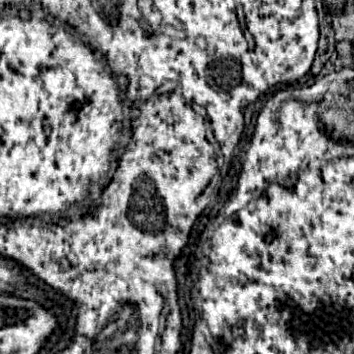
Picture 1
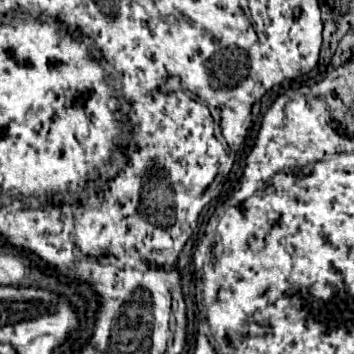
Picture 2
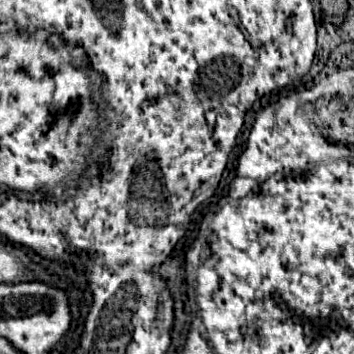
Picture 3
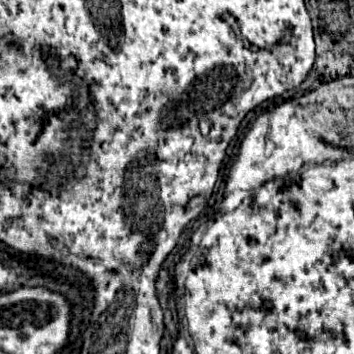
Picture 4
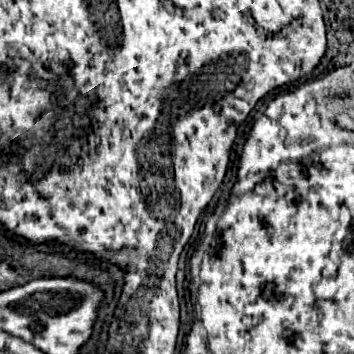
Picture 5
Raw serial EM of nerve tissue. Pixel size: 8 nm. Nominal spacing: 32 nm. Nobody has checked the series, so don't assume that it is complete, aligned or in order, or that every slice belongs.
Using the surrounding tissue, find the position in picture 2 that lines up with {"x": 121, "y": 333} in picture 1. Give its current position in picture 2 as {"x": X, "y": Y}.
{"x": 136, "y": 326}

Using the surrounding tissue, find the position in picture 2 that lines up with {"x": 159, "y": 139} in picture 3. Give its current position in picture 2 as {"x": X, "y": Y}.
{"x": 168, "y": 136}

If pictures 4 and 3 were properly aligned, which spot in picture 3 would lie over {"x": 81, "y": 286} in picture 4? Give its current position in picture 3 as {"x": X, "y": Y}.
{"x": 87, "y": 277}

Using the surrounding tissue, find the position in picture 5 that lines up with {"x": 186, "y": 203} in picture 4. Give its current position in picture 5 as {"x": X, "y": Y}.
{"x": 201, "y": 188}

